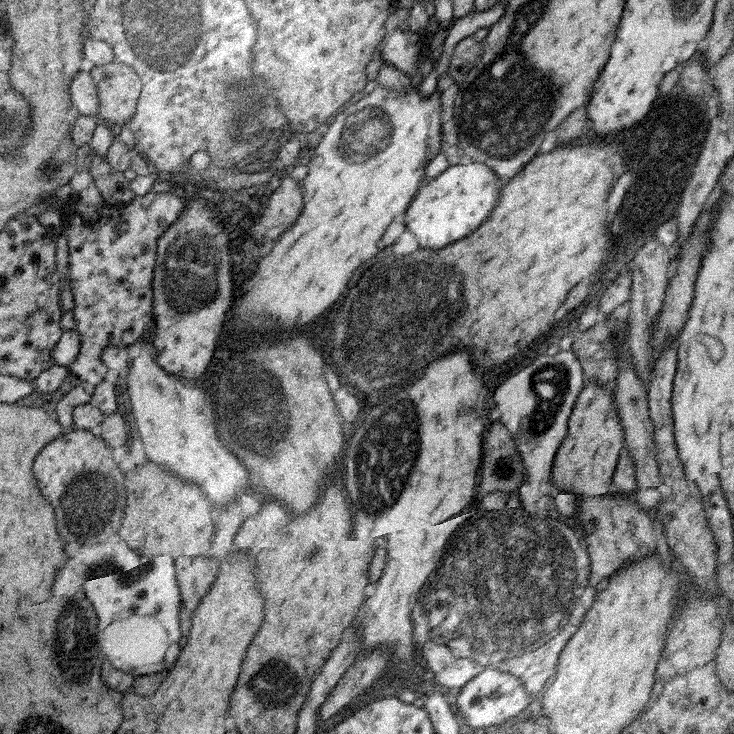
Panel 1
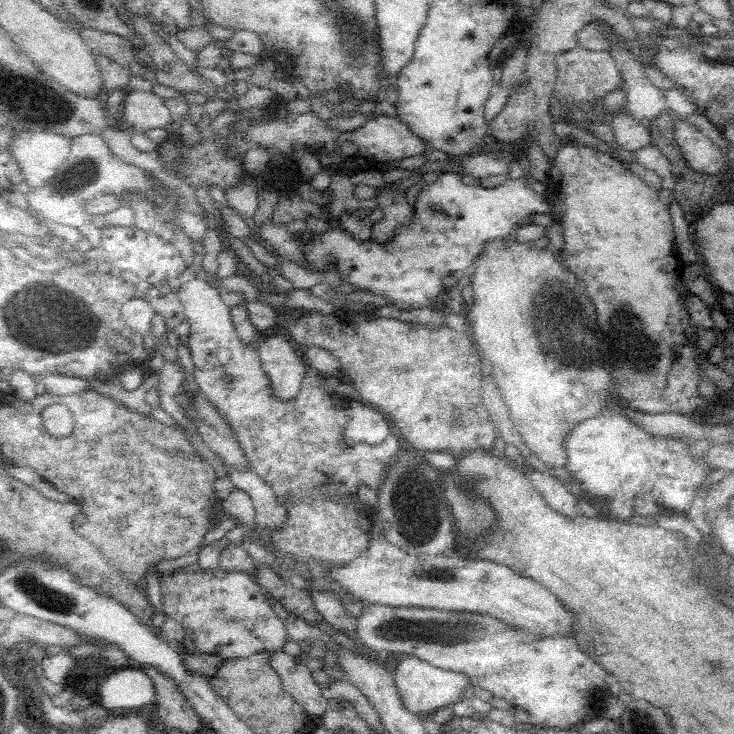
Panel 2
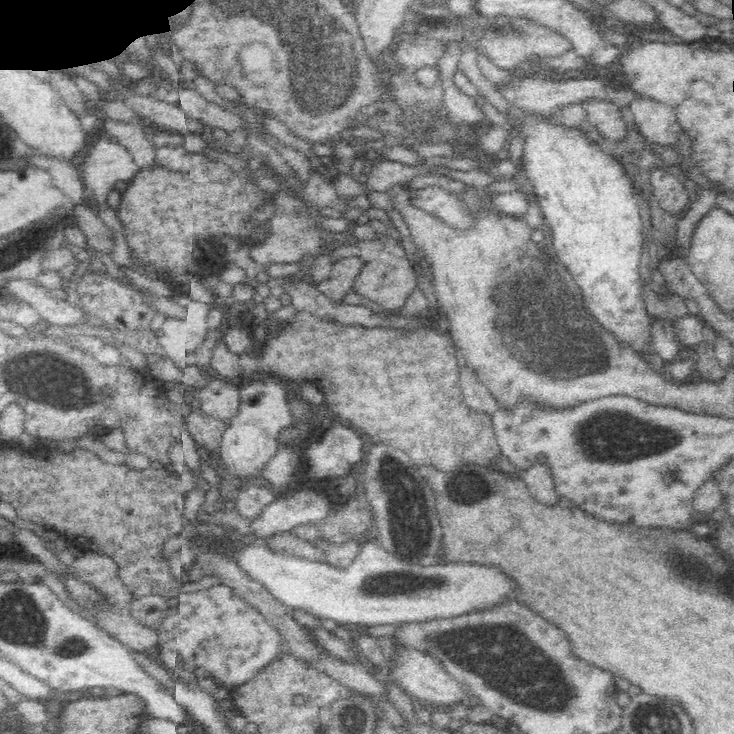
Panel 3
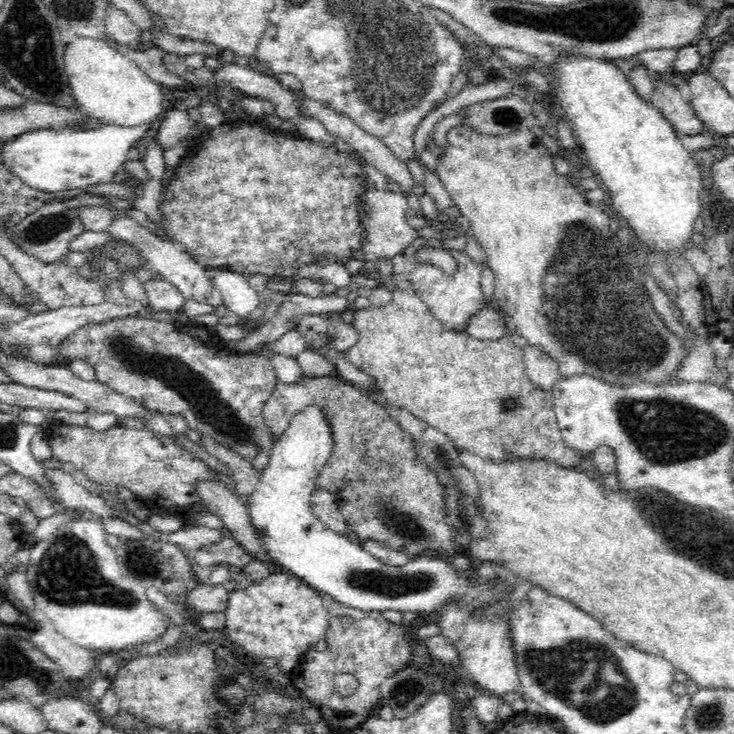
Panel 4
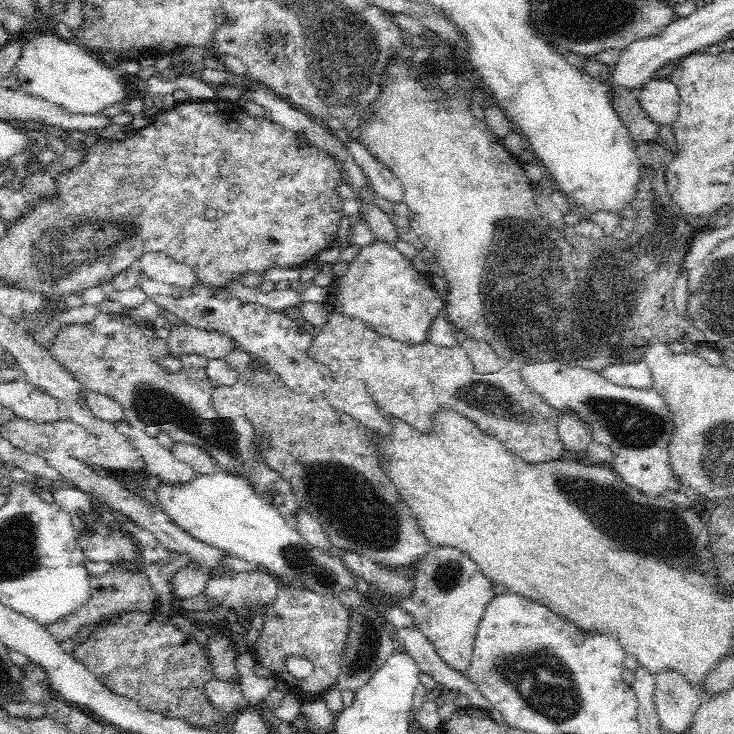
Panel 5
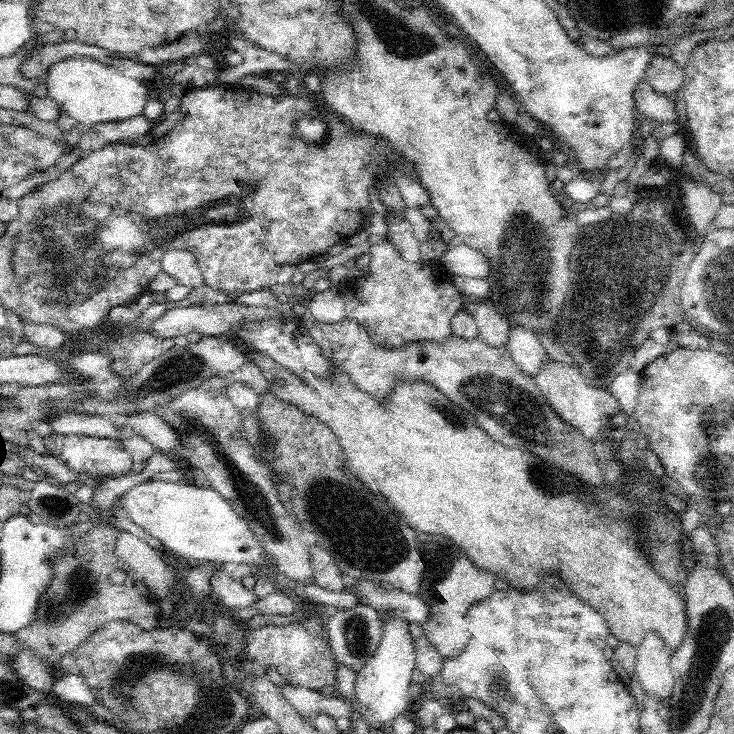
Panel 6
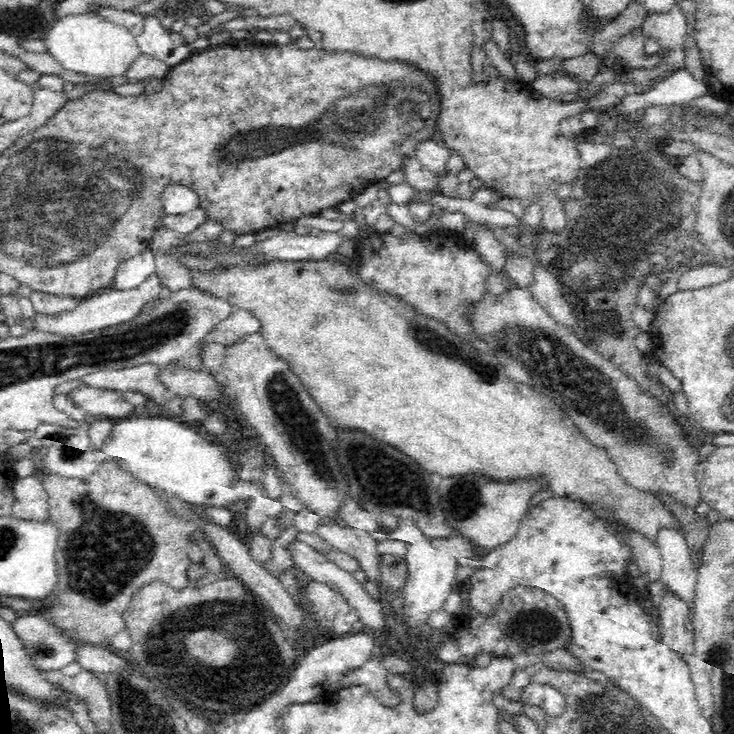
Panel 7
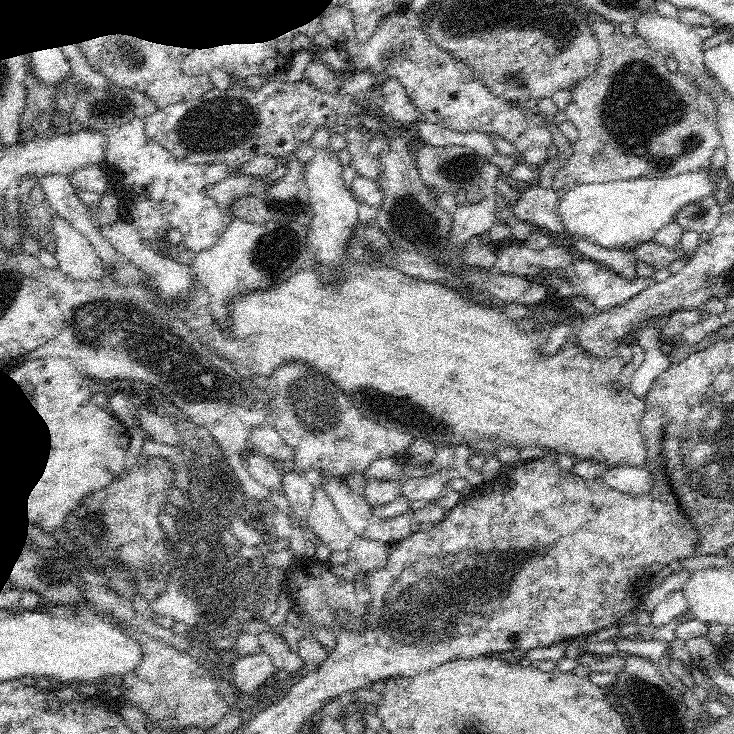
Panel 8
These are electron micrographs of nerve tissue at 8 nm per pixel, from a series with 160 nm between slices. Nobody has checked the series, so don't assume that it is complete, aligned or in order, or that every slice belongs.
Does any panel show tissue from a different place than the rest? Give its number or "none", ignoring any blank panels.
1

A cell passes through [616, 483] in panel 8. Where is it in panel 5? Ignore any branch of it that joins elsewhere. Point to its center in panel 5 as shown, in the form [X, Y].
[160, 267]

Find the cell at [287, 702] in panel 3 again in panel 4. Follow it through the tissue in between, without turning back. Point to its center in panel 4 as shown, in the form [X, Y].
[364, 644]

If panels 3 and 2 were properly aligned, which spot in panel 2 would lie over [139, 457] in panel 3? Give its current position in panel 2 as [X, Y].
[149, 410]

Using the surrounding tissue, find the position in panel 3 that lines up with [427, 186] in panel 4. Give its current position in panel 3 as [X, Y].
[360, 193]

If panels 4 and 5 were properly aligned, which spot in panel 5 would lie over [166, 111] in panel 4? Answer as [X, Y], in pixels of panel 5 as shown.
[113, 100]

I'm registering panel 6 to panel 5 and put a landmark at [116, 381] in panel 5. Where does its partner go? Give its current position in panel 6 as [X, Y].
[133, 386]

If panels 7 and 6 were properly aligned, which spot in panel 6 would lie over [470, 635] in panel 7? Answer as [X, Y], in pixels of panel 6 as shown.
[430, 697]

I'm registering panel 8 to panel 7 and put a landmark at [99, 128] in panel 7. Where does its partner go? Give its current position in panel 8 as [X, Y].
[717, 520]

